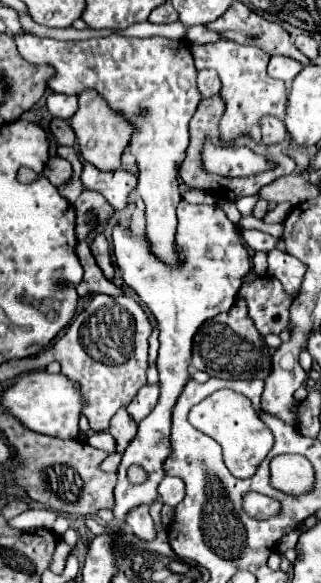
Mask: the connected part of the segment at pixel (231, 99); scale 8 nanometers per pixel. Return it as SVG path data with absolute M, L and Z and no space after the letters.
M216 40L212 44L190 46L196 68L214 68L222 80L222 96L226 100L226 110L220 122L222 142L232 142L242 134L250 134L254 126L260 124L260 118L272 114L280 120L286 116L286 86L280 80L274 80L266 72L270 56L256 46L240 46L230 40Z

